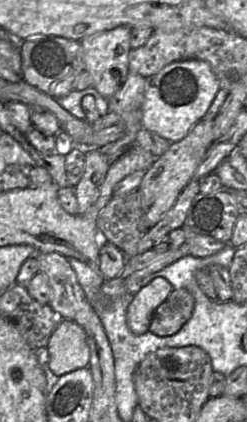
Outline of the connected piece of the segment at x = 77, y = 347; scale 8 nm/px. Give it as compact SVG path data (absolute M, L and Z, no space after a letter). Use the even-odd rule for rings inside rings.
M69 319L59 320L45 353L45 365L52 376L60 377L89 366L90 348L85 330Z

